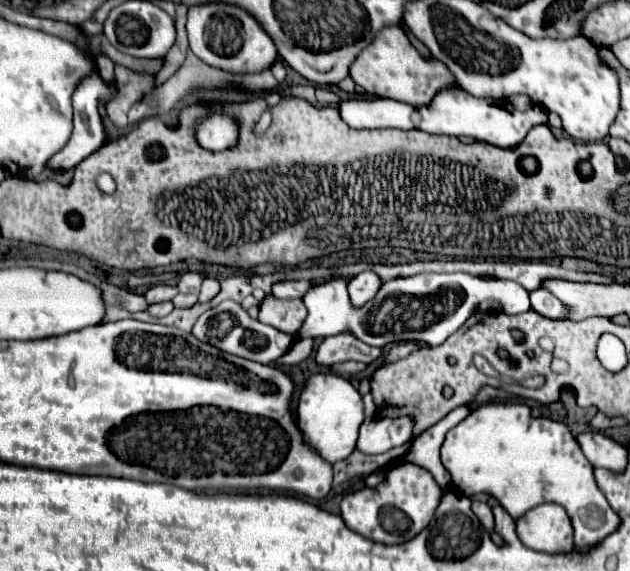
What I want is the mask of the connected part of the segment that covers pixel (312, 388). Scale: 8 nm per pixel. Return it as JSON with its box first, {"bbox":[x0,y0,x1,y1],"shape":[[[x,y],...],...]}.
{"bbox":[297,373,363,465],"shape":[[[317,373],[305,381],[299,393],[297,419],[309,447],[317,451],[327,463],[335,465],[347,459],[355,449],[357,431],[363,423],[363,401],[359,391],[347,379],[335,373]]]}

